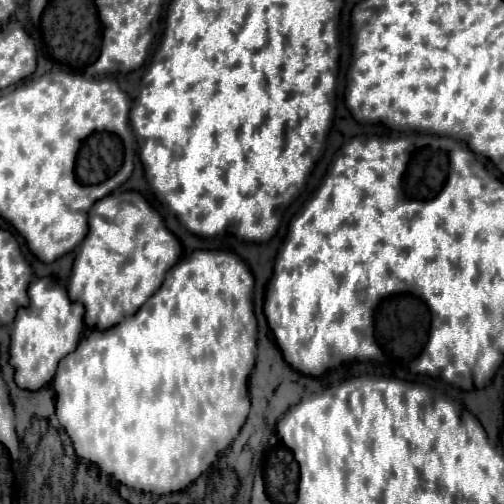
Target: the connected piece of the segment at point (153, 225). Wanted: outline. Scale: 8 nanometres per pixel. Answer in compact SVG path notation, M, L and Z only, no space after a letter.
M111 193L103 197L103 201L97 201L89 213L89 233L79 247L67 285L69 297L85 305L85 323L89 329L109 329L115 323L121 323L127 315L133 315L159 289L167 269L171 269L171 265L175 265L179 257L179 239L165 227L163 217L155 207L149 205L149 201L141 193Z

